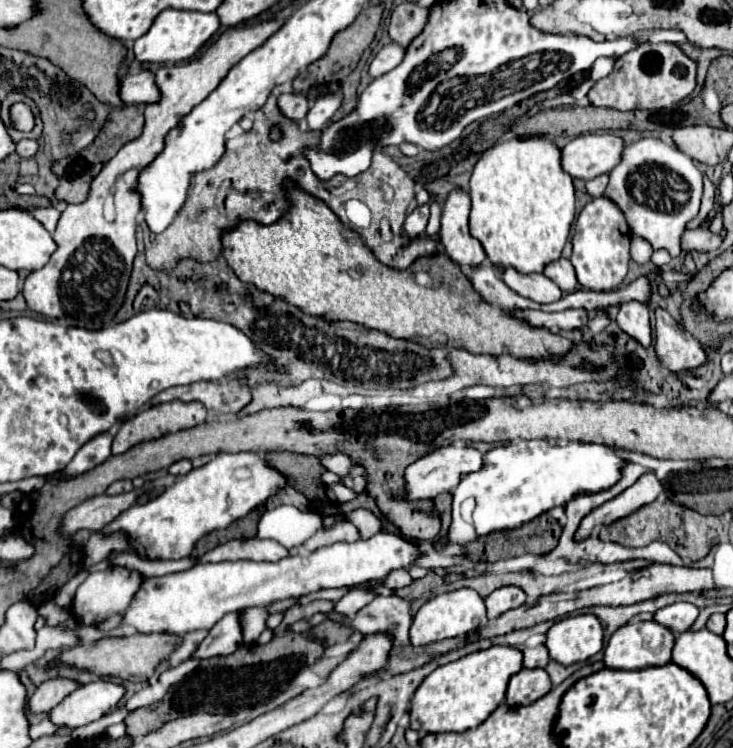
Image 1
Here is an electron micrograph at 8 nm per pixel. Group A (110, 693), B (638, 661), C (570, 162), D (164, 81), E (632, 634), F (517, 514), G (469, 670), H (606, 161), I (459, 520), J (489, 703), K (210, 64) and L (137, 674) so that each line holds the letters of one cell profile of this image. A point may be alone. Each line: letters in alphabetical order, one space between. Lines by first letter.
A
B E
C H
D K
F I
G J
L

